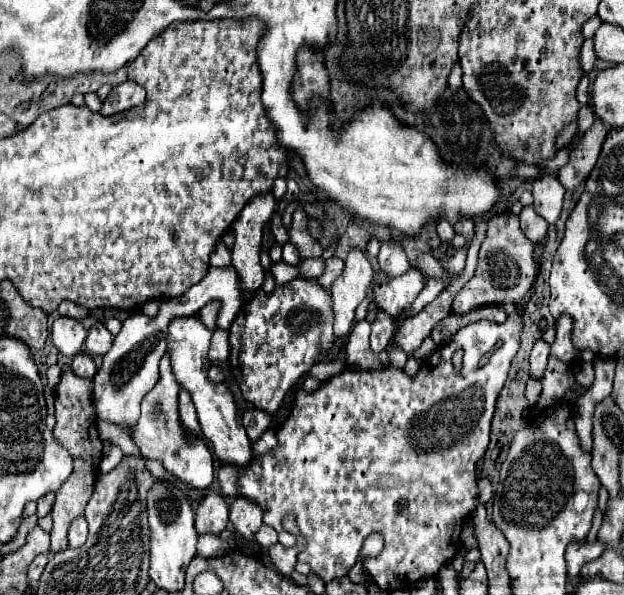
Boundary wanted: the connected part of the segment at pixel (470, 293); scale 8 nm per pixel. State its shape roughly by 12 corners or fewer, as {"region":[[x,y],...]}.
{"region":[[494,215],[454,313],[522,305],[534,243],[516,215]]}

